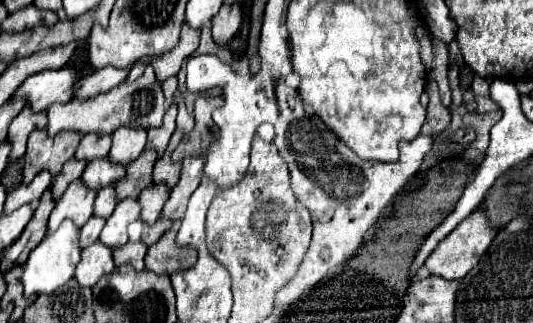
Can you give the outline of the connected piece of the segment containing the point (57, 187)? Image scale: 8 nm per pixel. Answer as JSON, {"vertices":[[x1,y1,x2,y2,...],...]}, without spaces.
{"vertices":[[70,159,70,161,62,167,62,171,56,175,56,179,54,179,52,185,50,185,50,193,52,193,52,199,54,199,54,201,58,201,58,199,62,197,64,189,68,187,68,183,80,179,84,167,86,167,86,163,80,163,80,161,76,161,76,159]]}

